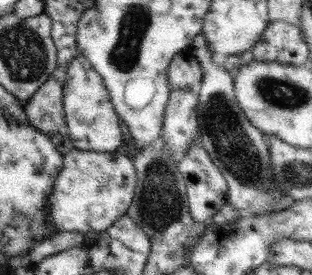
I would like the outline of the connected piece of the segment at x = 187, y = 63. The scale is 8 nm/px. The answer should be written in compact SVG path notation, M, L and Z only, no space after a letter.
M189 49L178 52L168 68L168 83L172 91L198 88L202 81L202 68L199 61L190 54Z

